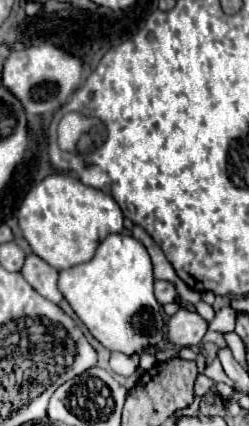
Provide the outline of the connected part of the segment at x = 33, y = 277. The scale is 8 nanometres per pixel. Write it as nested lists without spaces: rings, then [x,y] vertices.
[[[28,254],[22,266],[22,276],[38,294],[54,304],[60,304],[62,294],[58,290],[58,270],[54,270],[42,258],[38,258],[36,254]]]

